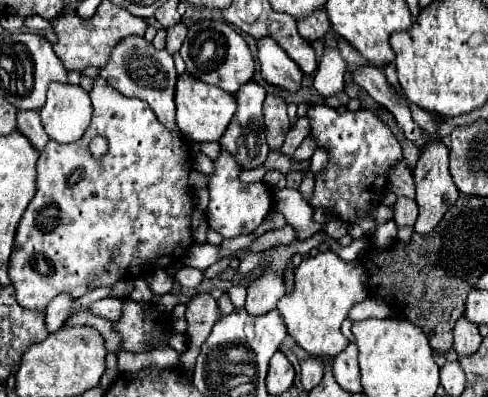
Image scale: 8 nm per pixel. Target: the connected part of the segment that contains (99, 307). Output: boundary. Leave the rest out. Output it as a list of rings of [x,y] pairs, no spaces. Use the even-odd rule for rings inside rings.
[[[108,297],[108,299],[100,299],[96,303],[90,305],[90,311],[96,313],[96,315],[102,315],[110,321],[118,319],[120,317],[120,299],[114,299],[114,297]]]

